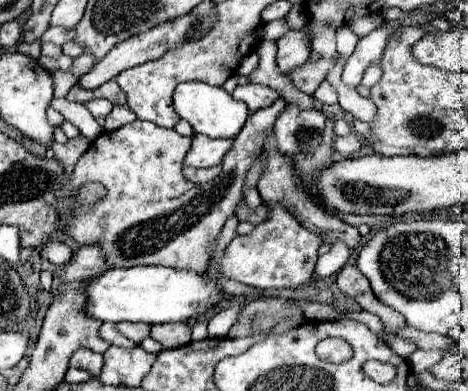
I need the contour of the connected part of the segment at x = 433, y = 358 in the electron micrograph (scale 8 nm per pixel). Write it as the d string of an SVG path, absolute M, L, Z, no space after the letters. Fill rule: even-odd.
M418 350L418 352L414 352L414 358L416 358L414 360L414 374L420 374L420 372L428 370L430 366L434 366L434 362L438 362L442 358L442 352Z

